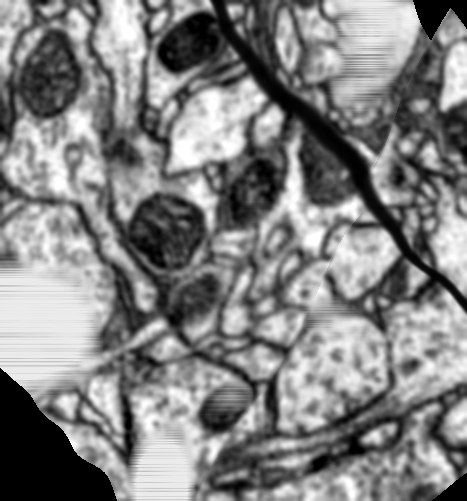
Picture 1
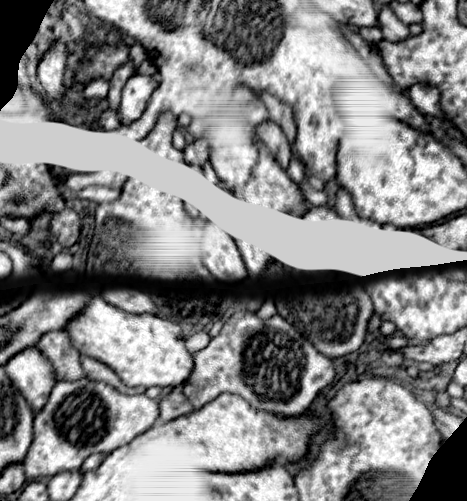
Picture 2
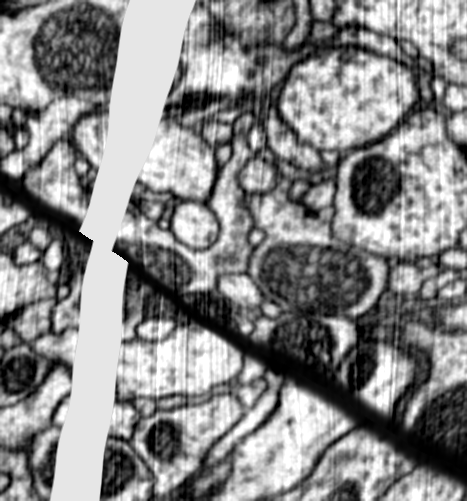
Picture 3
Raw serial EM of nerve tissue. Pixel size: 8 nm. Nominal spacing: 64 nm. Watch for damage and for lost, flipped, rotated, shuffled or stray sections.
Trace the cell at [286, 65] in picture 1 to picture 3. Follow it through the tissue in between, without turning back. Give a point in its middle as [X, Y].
[20, 374]

